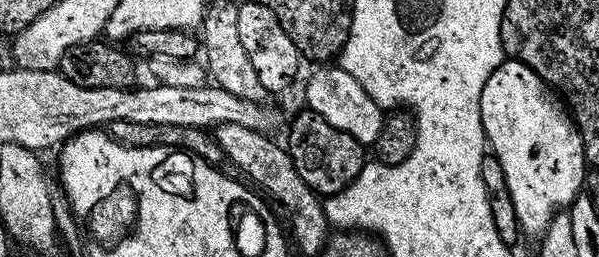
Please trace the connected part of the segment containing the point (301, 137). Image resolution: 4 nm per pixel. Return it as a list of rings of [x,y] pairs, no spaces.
[[[301,110],[293,118],[288,128],[286,147],[294,162],[294,170],[302,174],[302,182],[306,182],[306,186],[314,189],[321,198],[337,196],[343,188],[350,186],[350,182],[358,178],[366,163],[365,145],[350,138],[350,134],[338,130],[338,126],[330,126],[326,118],[307,110]]]

